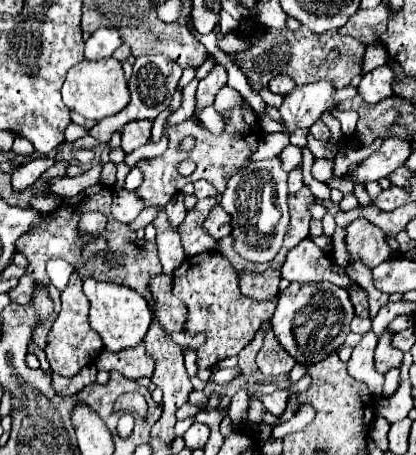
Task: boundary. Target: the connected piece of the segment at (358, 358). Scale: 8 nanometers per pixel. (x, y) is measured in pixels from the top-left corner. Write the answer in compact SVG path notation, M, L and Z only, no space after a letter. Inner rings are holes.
M372 330L366 336L362 336L360 344L352 352L352 358L348 360L348 374L360 382L366 382L370 392L378 398L382 392L382 386L384 386L384 376L378 374L374 368L376 344L378 344L378 336Z

